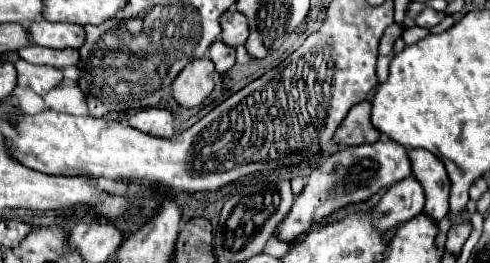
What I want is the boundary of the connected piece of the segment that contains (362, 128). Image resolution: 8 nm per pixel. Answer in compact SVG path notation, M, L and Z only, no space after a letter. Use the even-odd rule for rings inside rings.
M368 101L354 105L336 131L336 143L352 147L352 145L378 141L382 133L376 131L374 125L370 123L370 111L372 111L372 103Z

